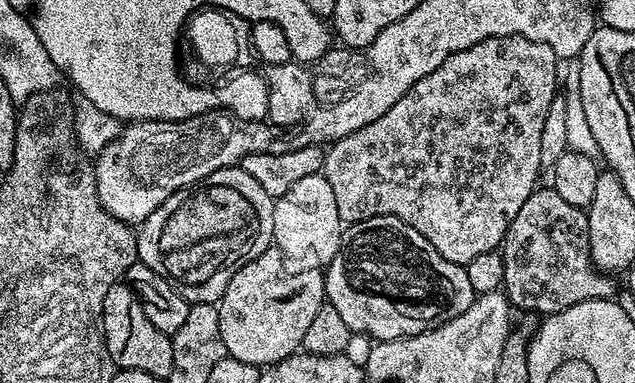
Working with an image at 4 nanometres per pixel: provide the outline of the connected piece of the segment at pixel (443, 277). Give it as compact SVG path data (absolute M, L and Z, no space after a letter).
M373 216L349 225L343 231L339 250L330 264L324 268L326 277L326 300L336 306L341 320L348 325L352 334L363 332L371 336L371 341L399 340L405 336L415 336L432 330L452 318L460 318L468 306L472 306L475 293L468 282L465 267L456 262L448 262L444 254L439 254L436 246L412 230L395 216Z

